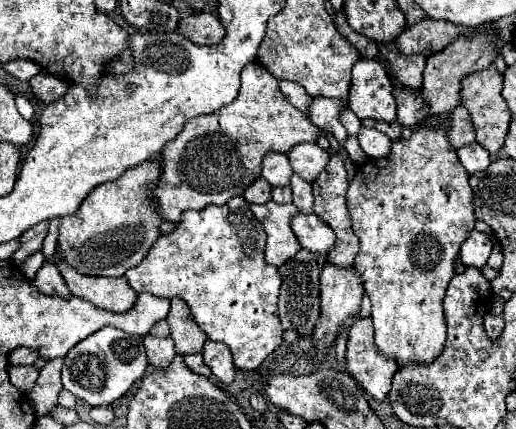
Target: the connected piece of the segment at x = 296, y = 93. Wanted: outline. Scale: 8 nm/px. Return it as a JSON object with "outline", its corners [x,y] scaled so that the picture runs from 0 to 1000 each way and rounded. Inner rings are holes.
{"outline":[[[545,189],[541,198],[545,198],[545,217],[564,235],[564,245],[572,245],[587,263],[595,263],[595,245],[607,235],[607,226],[599,226],[599,217],[579,193]]]}

